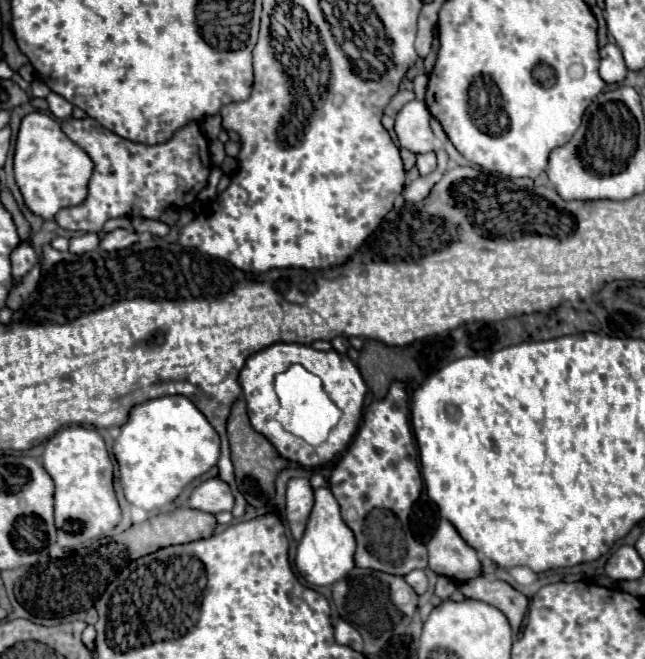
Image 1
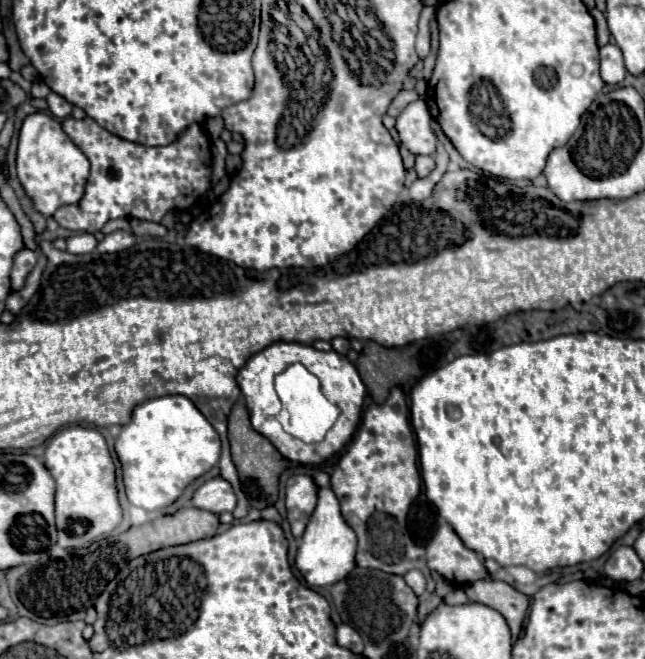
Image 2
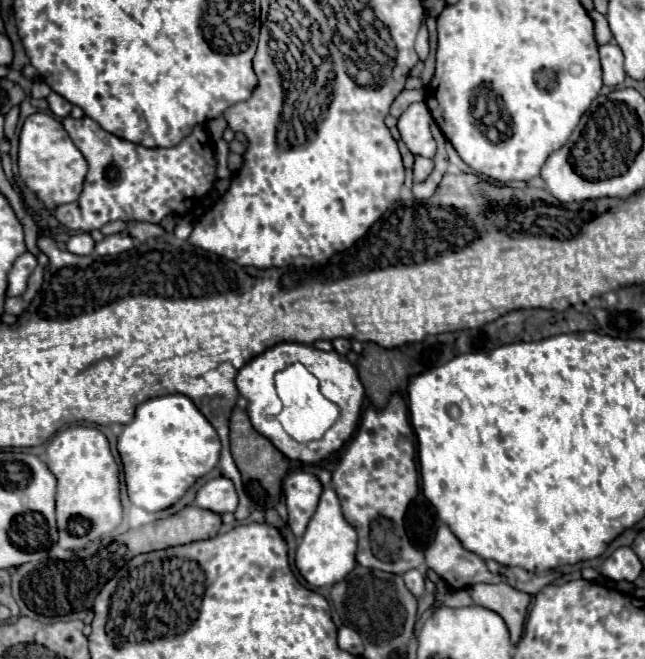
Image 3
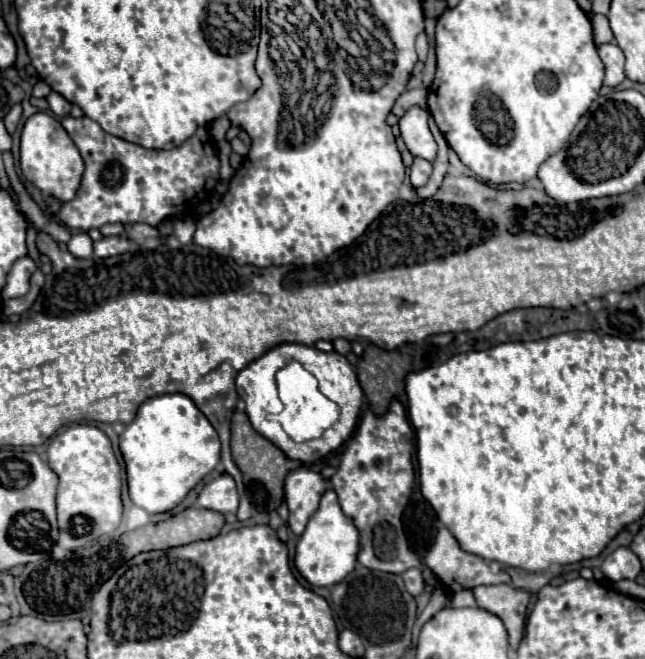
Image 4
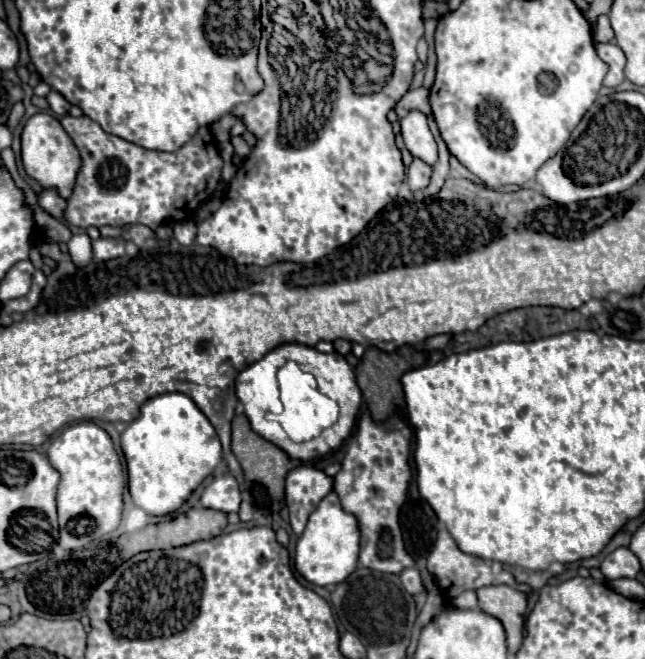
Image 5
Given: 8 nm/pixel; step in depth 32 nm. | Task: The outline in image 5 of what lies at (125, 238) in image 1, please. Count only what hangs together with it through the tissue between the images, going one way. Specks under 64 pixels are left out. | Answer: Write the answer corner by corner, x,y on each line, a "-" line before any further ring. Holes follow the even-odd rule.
98,238
92,242
92,252
94,252
94,260
96,262
106,262
112,258
120,258
124,254
126,242
122,238
114,240
114,238

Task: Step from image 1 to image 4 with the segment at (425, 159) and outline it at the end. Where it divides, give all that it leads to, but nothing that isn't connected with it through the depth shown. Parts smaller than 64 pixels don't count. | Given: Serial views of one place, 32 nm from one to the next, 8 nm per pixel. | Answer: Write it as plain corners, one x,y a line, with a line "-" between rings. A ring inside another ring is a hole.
414,158
414,164
410,166
410,184
412,184
412,188
426,186
430,174
432,174
432,164
426,162
424,158

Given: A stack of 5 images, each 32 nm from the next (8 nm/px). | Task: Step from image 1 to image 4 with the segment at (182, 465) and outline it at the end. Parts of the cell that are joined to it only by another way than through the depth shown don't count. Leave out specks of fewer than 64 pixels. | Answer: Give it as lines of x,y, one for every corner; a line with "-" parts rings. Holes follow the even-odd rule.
164,394
146,400
136,418
120,434
120,450
126,462
130,498
150,514
174,510
220,462
220,438
216,430
184,394

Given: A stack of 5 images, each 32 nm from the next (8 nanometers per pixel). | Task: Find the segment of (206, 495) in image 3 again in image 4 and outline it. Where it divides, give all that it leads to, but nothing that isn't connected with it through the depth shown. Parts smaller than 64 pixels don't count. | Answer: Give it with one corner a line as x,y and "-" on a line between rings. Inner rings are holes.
222,474
214,478
212,482
208,482
198,496
198,506
210,508
222,514
236,512
238,502
240,502
240,496
236,490
236,482
230,474

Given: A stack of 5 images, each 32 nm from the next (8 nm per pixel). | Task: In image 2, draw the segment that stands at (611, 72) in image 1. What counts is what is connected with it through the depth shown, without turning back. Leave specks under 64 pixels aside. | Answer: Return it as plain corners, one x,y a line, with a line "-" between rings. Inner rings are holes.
606,44
600,48
600,74
606,84
620,84
628,74
622,52
616,44

